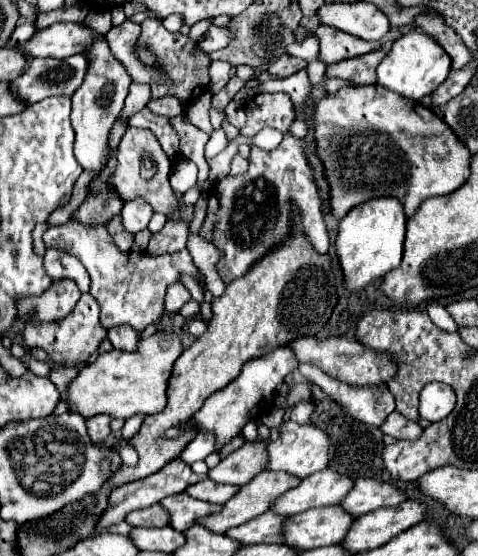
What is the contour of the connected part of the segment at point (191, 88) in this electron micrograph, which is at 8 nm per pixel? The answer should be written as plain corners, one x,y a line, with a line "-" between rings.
147,18
143,22
143,32
141,32
137,44
147,44
149,50
155,52
161,58
161,66
167,70
167,74
173,80
173,86
171,88
151,86
153,98
159,98
159,96
165,96
165,94
173,94
183,104
189,104
193,98
197,98
199,94
203,94
205,88
209,86
209,64
211,64
209,54
205,50
201,50
199,44
197,44
197,40
191,40
187,34
169,32
161,24
161,18

